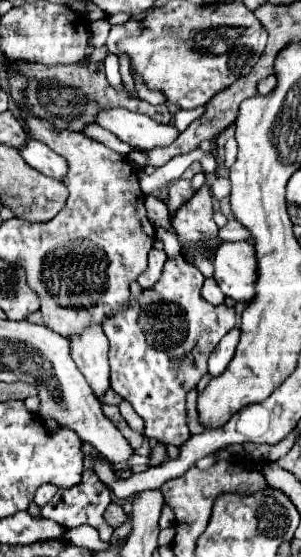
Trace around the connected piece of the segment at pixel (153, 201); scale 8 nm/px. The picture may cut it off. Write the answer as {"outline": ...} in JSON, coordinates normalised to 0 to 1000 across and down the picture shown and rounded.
{"outline":[[[492,354],[485,357],[485,379],[492,379],[492,390],[505,397],[512,408],[545,408],[558,411],[571,422],[585,422],[571,400],[565,400],[565,382],[558,382],[558,372],[538,357],[525,354]]]}

